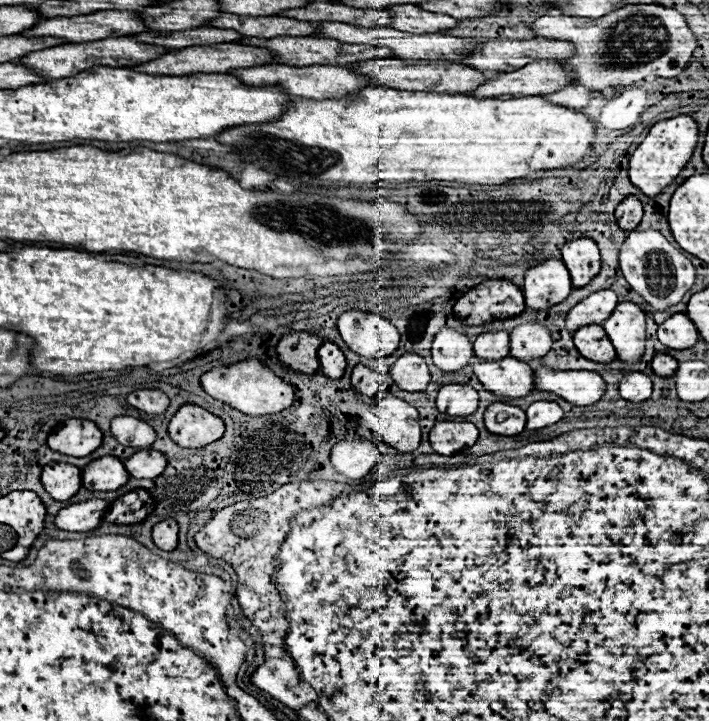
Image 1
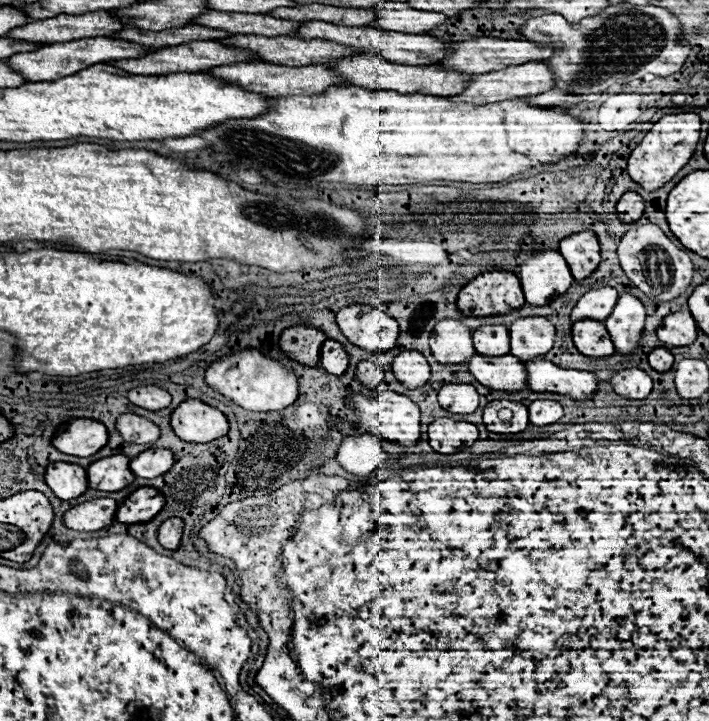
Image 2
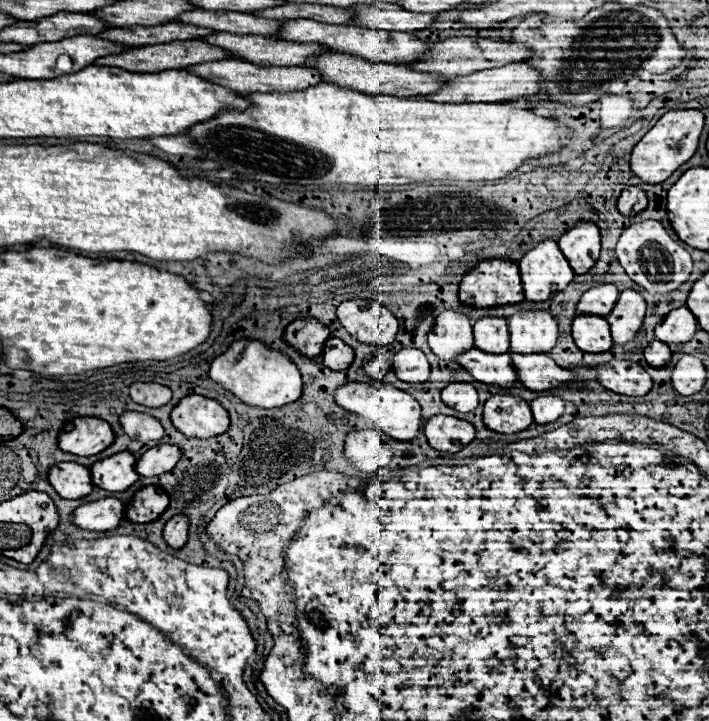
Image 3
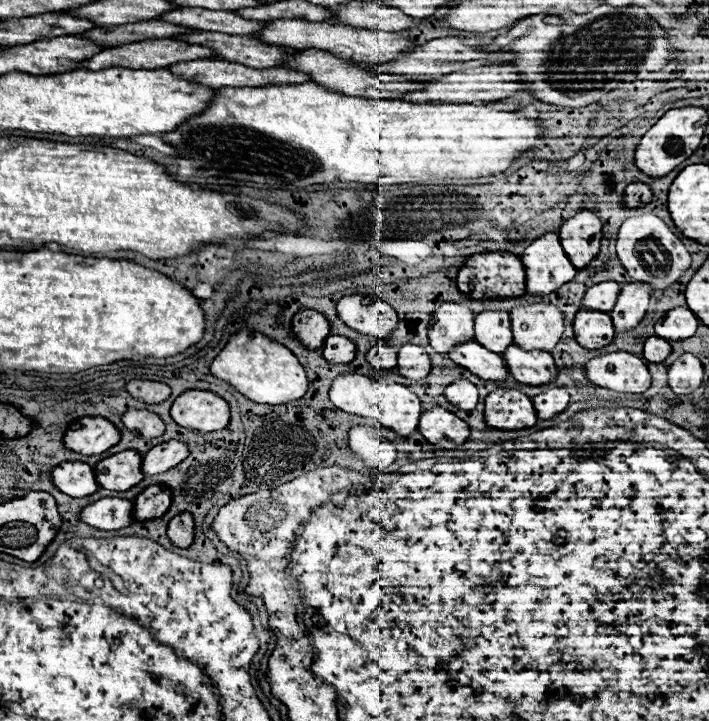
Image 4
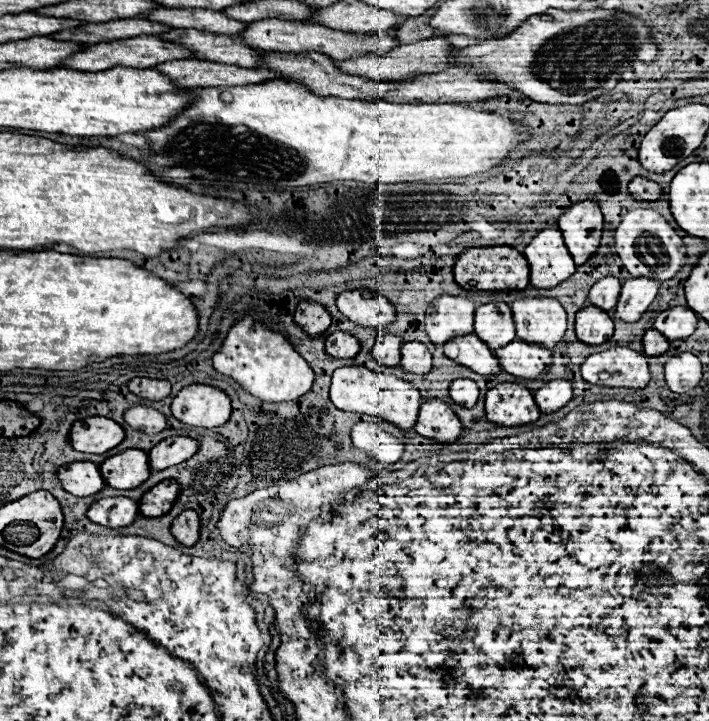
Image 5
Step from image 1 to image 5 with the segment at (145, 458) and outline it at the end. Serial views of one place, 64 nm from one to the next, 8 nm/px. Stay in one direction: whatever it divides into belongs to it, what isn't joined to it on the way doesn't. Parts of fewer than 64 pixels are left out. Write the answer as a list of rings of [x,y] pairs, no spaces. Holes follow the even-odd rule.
[[[170,436],[156,444],[148,456],[150,456],[150,468],[154,470],[164,470],[176,464],[182,464],[184,460],[192,458],[200,448],[200,442],[188,436]]]

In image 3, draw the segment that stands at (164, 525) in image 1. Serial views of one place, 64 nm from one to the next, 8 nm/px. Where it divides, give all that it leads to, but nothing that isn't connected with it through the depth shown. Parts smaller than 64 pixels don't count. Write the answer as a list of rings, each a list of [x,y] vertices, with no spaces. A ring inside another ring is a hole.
[[[178,514],[174,518],[170,518],[164,526],[164,540],[168,542],[168,546],[172,548],[182,548],[188,542],[188,516]]]

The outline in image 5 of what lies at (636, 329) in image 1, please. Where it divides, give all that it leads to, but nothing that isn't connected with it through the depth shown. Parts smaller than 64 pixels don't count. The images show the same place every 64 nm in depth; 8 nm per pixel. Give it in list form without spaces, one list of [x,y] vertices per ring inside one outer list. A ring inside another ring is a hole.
[[[646,276],[624,280],[622,292],[616,304],[616,316],[624,322],[640,320],[640,316],[648,310],[652,300],[658,296],[658,288],[660,288],[660,282]]]

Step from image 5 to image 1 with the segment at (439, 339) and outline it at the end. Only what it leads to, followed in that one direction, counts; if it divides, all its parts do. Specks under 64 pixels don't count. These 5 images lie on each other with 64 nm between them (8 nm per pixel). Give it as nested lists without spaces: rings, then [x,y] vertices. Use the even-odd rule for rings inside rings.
[[[444,326],[432,340],[432,360],[444,372],[456,372],[456,368],[464,368],[472,356],[474,356],[474,352],[472,352],[472,344],[470,344],[468,336],[464,336],[462,332],[458,332],[454,328]]]

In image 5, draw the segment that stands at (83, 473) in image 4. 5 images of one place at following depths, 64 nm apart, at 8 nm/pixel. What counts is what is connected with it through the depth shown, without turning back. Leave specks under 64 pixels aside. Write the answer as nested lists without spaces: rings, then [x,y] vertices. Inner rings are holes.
[[[72,462],[60,468],[58,478],[64,484],[64,490],[74,496],[92,496],[106,488],[106,482],[100,474],[100,466],[94,462]]]

